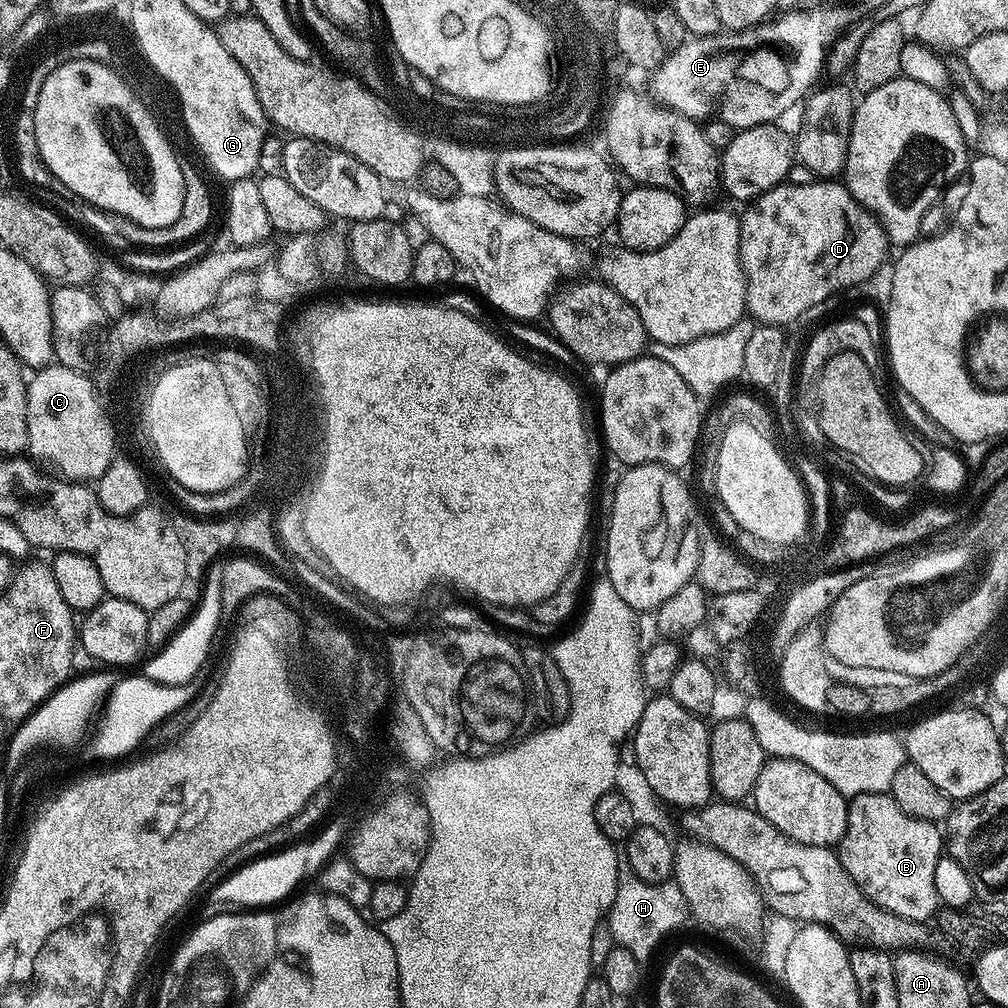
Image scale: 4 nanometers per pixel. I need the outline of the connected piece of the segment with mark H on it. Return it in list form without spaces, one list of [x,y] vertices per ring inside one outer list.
[[[621,871],[620,885],[616,897],[606,917],[606,928],[612,931],[612,936],[617,945],[641,962],[647,962],[652,956],[652,951],[660,944],[660,939],[667,932],[672,932],[684,919],[689,919],[690,909],[682,890],[675,884],[651,884],[642,882],[633,872]]]

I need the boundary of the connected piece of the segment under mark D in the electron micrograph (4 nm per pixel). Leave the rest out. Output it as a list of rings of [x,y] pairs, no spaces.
[[[820,178],[806,186],[794,186],[787,182],[779,184],[777,188],[772,188],[769,192],[763,192],[761,196],[756,197],[747,205],[744,216],[739,217],[740,222],[740,265],[744,267],[744,279],[748,281],[746,286],[746,312],[752,320],[761,324],[779,324],[789,326],[796,324],[800,315],[810,310],[810,306],[818,306],[818,302],[823,300],[832,300],[835,292],[840,292],[843,288],[852,288],[855,284],[864,284],[880,267],[884,264],[884,255],[890,249],[890,241],[887,234],[884,233],[883,223],[877,217],[873,216],[867,208],[863,208],[850,195],[848,189],[843,183],[833,182],[828,178]]]

